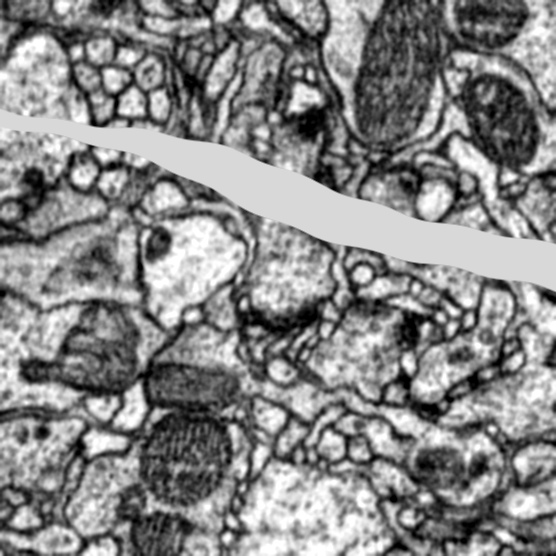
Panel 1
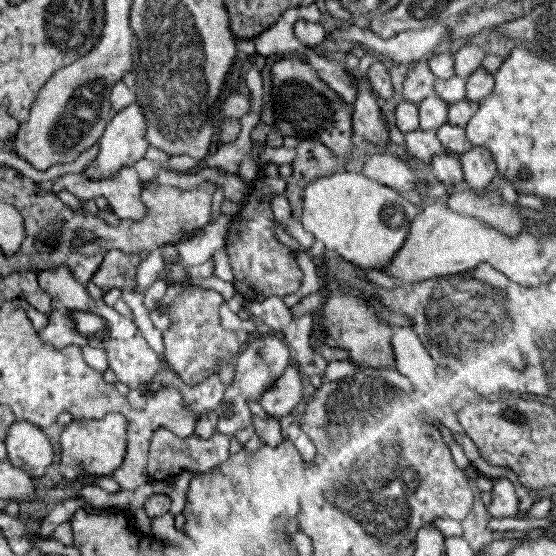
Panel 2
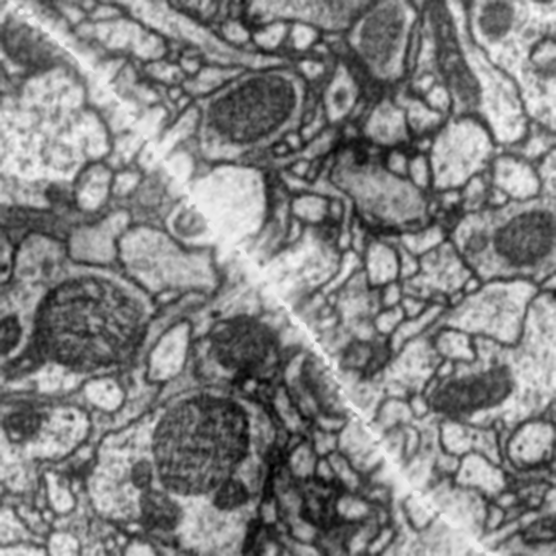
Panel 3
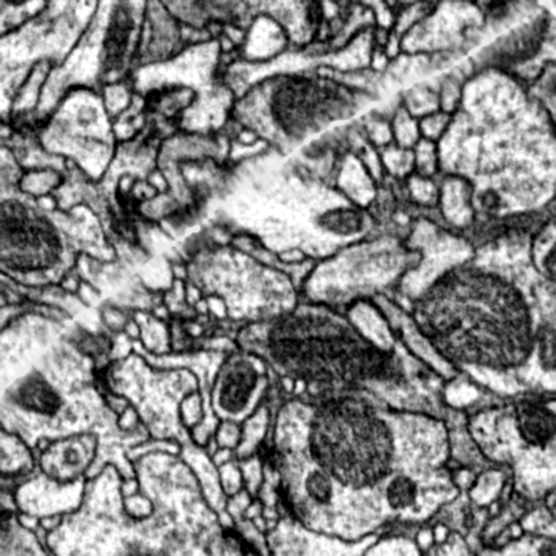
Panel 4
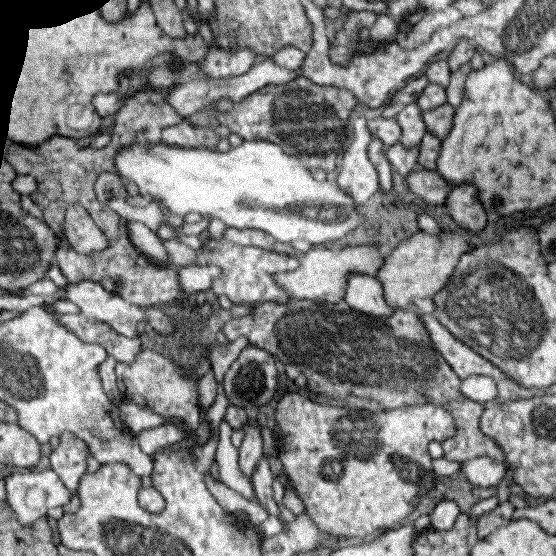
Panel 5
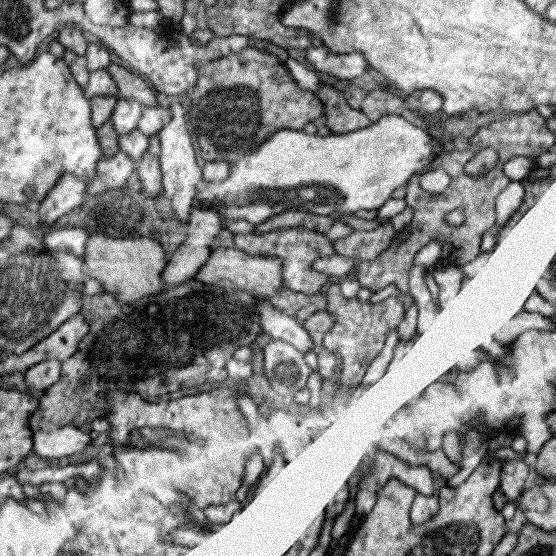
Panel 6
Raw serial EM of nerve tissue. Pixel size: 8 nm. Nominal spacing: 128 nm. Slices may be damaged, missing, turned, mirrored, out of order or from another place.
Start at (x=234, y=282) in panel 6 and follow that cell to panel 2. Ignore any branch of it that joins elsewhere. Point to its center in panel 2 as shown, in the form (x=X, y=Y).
(x=438, y=243)

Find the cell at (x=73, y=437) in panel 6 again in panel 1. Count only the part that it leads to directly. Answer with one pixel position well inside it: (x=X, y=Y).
(x=27, y=516)

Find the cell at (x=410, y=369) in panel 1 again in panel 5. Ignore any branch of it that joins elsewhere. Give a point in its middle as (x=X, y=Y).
(x=94, y=303)

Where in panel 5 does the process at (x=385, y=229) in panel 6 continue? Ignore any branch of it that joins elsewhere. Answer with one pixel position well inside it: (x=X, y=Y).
(x=179, y=256)

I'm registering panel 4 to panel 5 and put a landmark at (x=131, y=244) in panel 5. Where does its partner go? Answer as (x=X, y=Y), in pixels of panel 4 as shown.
(x=141, y=239)

